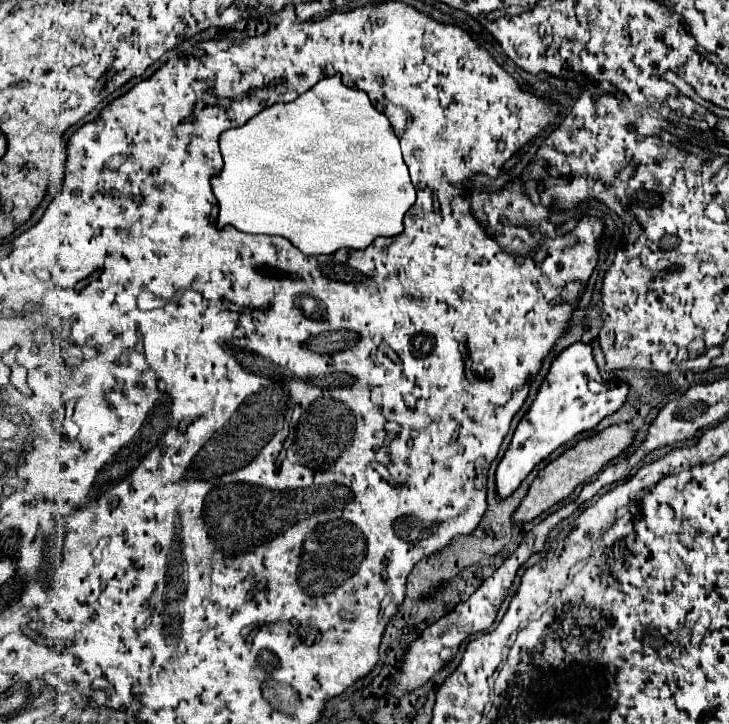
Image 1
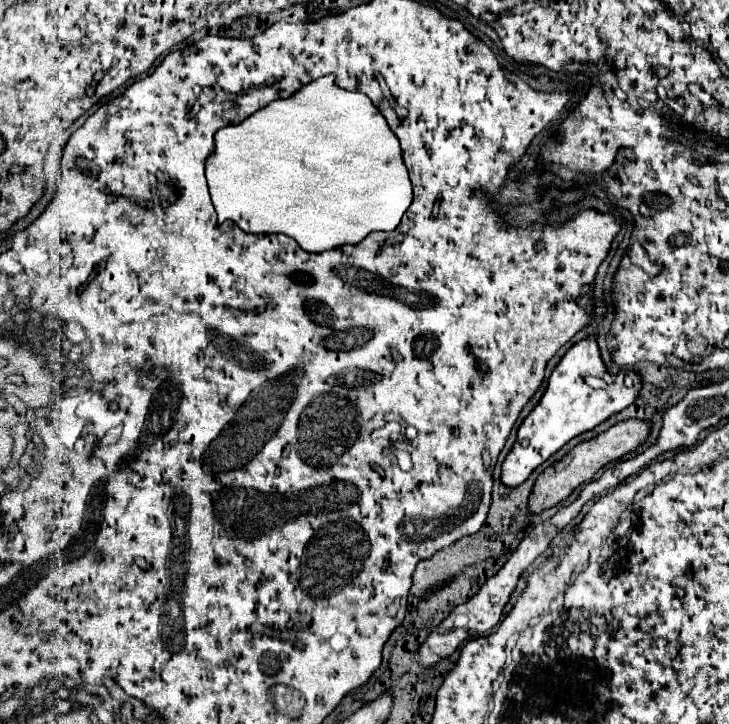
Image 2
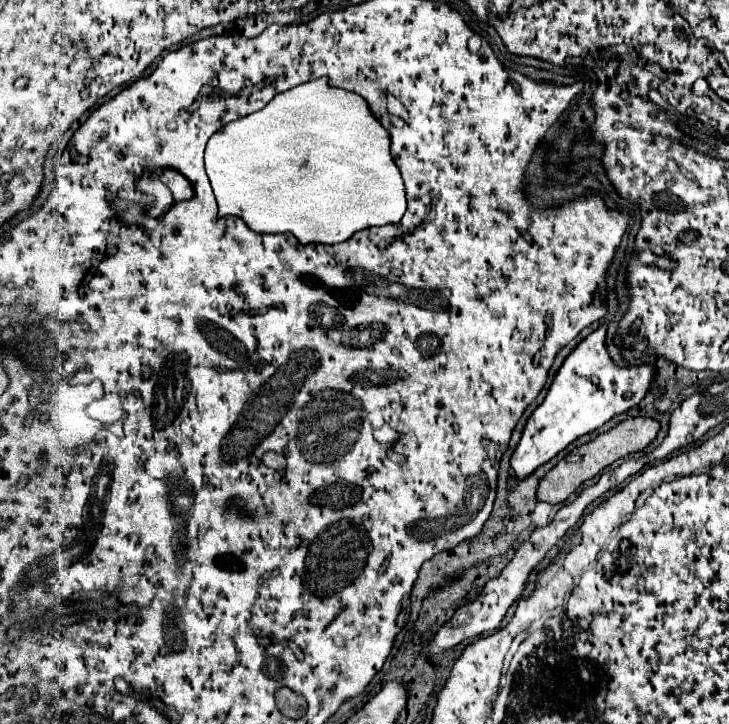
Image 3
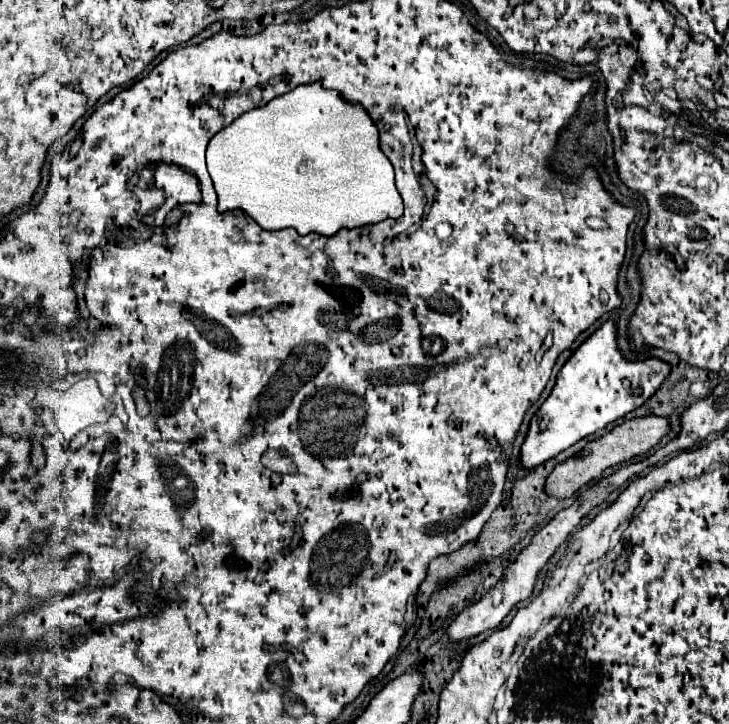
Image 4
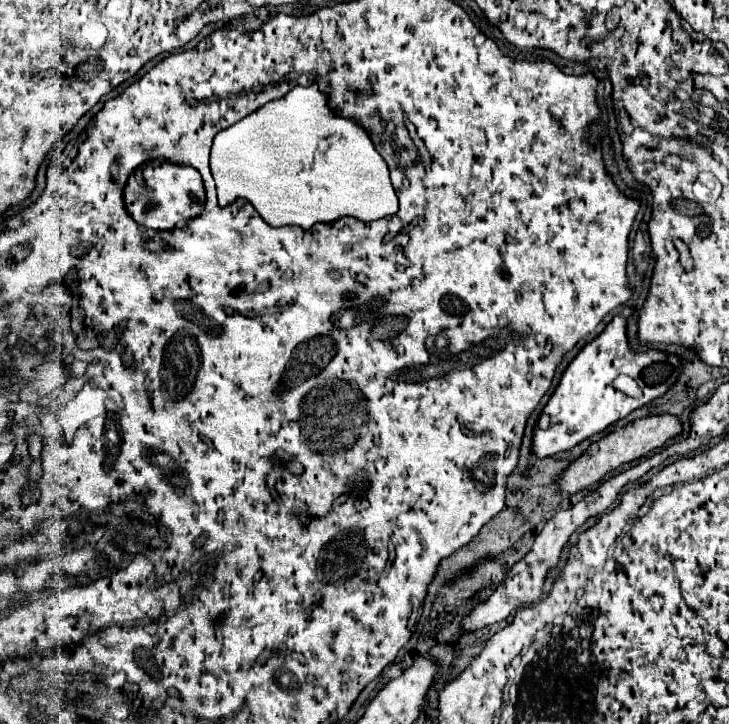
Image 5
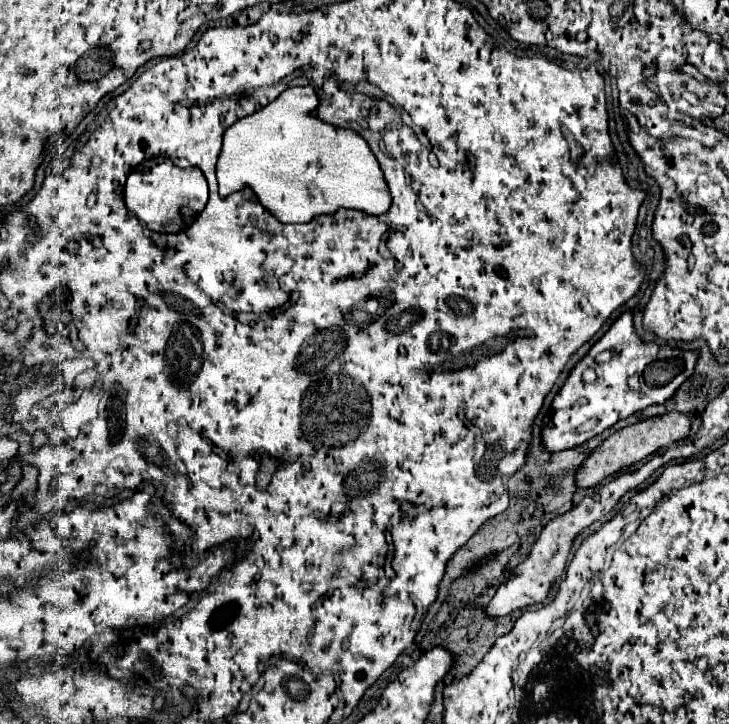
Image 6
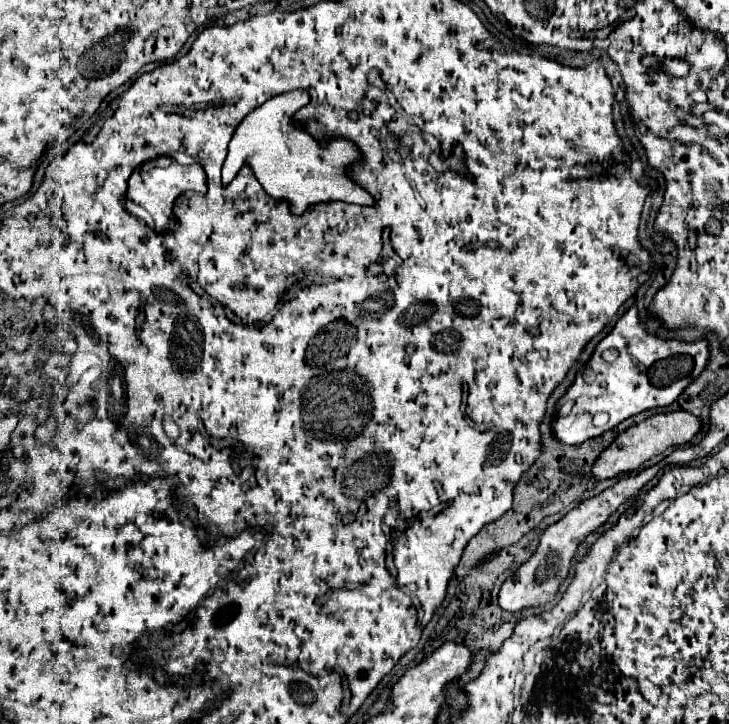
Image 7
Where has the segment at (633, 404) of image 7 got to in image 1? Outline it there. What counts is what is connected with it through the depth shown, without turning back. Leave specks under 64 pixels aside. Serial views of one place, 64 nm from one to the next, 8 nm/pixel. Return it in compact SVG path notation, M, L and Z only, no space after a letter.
M576 342L558 354L542 384L542 394L536 396L530 410L520 420L518 428L514 430L512 444L496 468L496 486L500 498L510 496L532 472L532 468L556 448L572 440L576 434L592 430L600 420L622 408L628 398L628 384L608 386L604 392L592 392L588 390L590 380L602 380L590 344Z

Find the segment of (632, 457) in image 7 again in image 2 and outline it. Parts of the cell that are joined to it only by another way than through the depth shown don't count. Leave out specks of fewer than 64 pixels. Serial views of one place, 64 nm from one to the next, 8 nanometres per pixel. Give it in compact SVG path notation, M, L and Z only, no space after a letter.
M624 420L614 424L612 428L608 428L606 432L598 434L596 438L578 444L574 450L570 450L562 460L558 460L554 466L548 466L536 480L532 496L530 496L530 512L532 514L540 514L546 508L552 508L556 504L560 504L562 500L566 500L580 484L590 482L606 464L630 454L632 450L636 450L638 446L642 446L650 434L650 424L646 420Z

